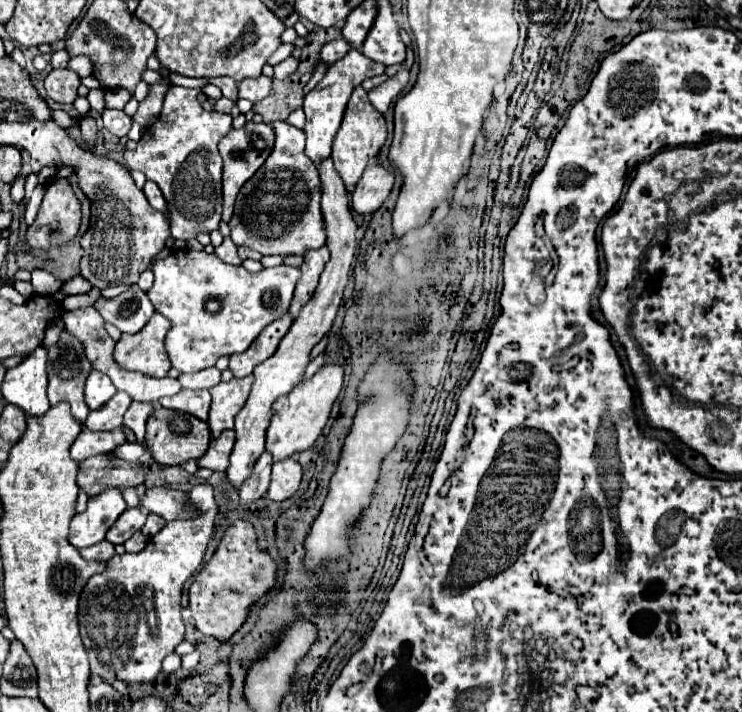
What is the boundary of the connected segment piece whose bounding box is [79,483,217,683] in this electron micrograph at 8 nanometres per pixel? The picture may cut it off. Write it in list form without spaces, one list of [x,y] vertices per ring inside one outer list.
[[[195,485],[189,497],[191,503],[203,511],[201,517],[167,523],[155,537],[149,539],[141,553],[115,555],[103,573],[93,575],[87,581],[81,593],[79,629],[89,653],[91,673],[105,677],[109,683],[155,681],[161,671],[163,657],[183,641],[183,583],[201,565],[217,515],[211,485]]]

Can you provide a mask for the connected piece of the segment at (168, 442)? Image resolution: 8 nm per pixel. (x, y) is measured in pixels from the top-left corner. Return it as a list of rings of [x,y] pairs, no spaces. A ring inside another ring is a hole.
[[[157,407],[151,417],[147,419],[147,433],[145,433],[145,445],[151,457],[159,465],[181,465],[189,459],[199,459],[207,451],[211,441],[209,425],[199,421],[197,417],[165,407]]]

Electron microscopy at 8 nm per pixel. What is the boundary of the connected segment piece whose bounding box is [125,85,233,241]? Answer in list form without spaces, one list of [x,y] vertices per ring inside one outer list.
[[[171,85],[163,97],[163,109],[159,119],[143,131],[137,149],[125,151],[127,169],[139,169],[147,179],[155,181],[163,191],[169,207],[171,237],[193,239],[199,233],[211,233],[219,229],[223,195],[221,195],[221,169],[223,161],[217,151],[217,143],[231,131],[231,115],[219,111],[207,111],[197,101],[200,88]]]

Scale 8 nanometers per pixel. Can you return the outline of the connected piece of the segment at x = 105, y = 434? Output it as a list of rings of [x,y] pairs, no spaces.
[[[121,425],[119,429],[111,429],[111,431],[91,431],[91,429],[83,429],[73,447],[71,447],[71,457],[77,461],[83,461],[91,455],[99,455],[99,453],[113,453],[119,445],[127,443],[125,437],[125,427]]]

